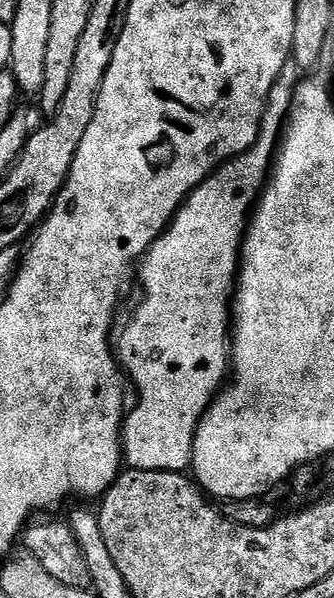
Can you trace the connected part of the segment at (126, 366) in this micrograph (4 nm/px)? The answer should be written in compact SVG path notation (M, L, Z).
M291 58L284 70L280 70L280 78L276 78L274 89L270 91L257 142L243 156L226 161L196 191L187 196L162 237L140 261L142 301L134 317L127 322L122 337L116 340L118 363L124 369L133 391L134 388L138 391L138 401L135 404L133 401L127 411L122 430L124 464L127 469L185 473L191 467L198 424L223 387L232 364L232 301L236 291L236 277L240 271L242 242L279 151L280 137L300 84L298 75L298 64Z

